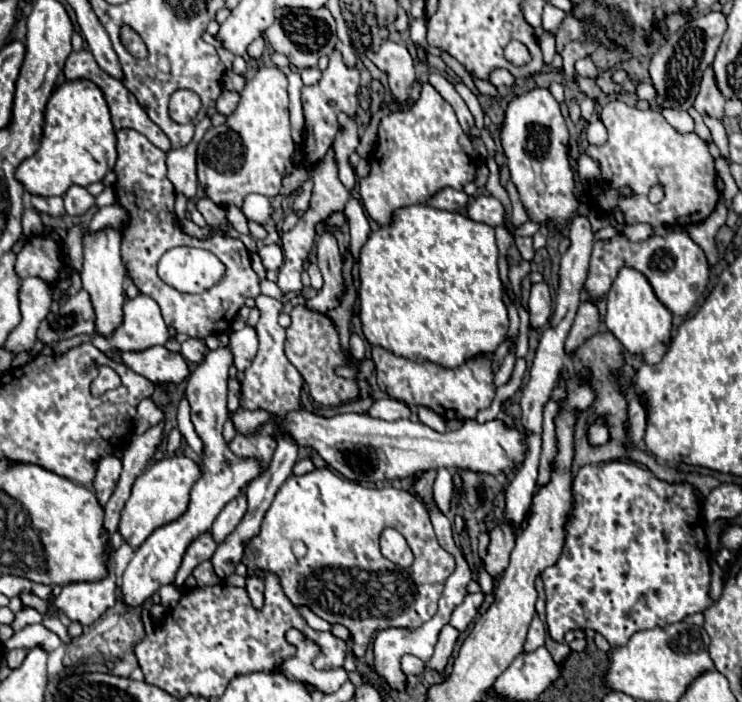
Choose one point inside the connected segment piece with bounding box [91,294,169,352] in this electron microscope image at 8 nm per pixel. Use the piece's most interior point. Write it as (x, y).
(143, 327)

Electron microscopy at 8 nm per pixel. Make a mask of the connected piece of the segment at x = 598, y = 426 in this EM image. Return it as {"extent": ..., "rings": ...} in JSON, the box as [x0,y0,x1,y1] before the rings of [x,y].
{"extent":[587,418,609,446],"rings":[[[597,418],[593,424],[589,424],[587,436],[589,436],[589,444],[591,444],[591,446],[607,444],[607,442],[609,442],[609,428],[607,428],[605,420],[603,420],[603,418]]]}

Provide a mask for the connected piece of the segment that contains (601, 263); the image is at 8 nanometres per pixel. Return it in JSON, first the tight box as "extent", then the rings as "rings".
{"extent":[585,230,709,316],"rings":[[[669,230],[665,236],[649,236],[643,242],[631,242],[629,238],[623,238],[623,234],[617,234],[611,240],[597,240],[593,246],[589,274],[585,280],[585,290],[593,302],[599,302],[607,296],[611,282],[615,282],[615,274],[623,266],[639,270],[649,280],[661,304],[675,316],[687,316],[693,310],[709,280],[707,258],[685,230]]]}

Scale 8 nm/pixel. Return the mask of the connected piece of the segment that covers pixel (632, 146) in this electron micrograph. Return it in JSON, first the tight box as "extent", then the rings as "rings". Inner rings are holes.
{"extent":[587,100,719,226],"rings":[[[611,100],[601,110],[601,122],[609,132],[609,140],[603,146],[589,146],[587,154],[601,164],[603,184],[599,194],[595,192],[595,200],[603,212],[619,208],[625,212],[627,224],[647,222],[651,226],[691,226],[713,212],[719,190],[715,188],[713,156],[705,140],[695,132],[677,132],[659,112],[631,108],[619,100]],[[621,186],[631,186],[635,196],[623,198],[619,194]],[[653,186],[661,186],[665,192],[659,204],[651,204],[647,198]]]}

